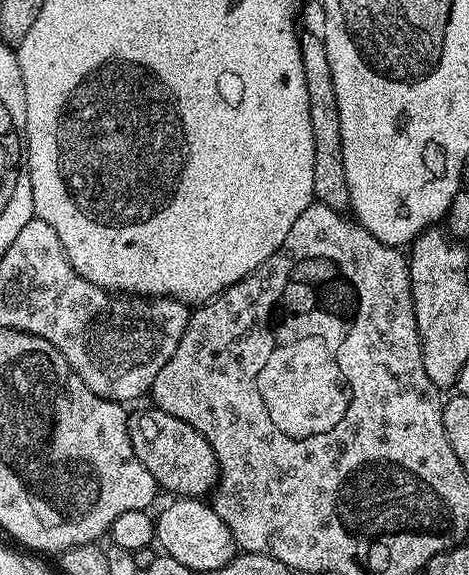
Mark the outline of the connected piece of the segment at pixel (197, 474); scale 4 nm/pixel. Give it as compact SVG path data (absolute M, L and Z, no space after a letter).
M158 408L150 409L132 413L127 419L129 440L137 460L149 468L162 489L164 486L172 490L172 495L197 499L210 495L219 480L219 465L209 440L205 440L205 436L185 420L177 420L177 416L169 416Z

